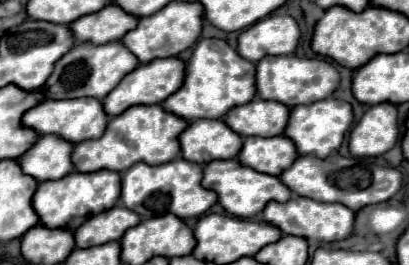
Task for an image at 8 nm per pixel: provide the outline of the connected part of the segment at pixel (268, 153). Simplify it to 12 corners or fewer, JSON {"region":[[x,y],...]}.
{"region":[[245,137],[239,161],[281,175],[299,157],[287,137]]}

